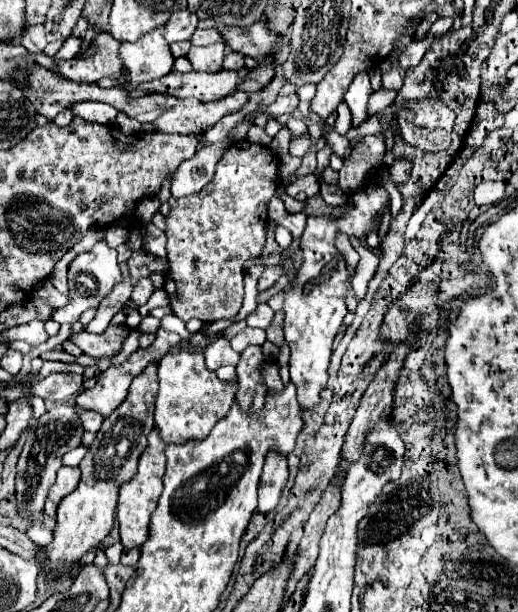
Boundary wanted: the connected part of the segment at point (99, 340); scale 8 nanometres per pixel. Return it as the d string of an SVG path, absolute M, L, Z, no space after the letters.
M121 323L121 325L109 325L109 329L105 329L103 335L91 335L87 331L81 331L77 335L71 335L71 341L79 345L83 353L95 359L101 357L113 359L123 349L127 337L129 337L129 325Z

